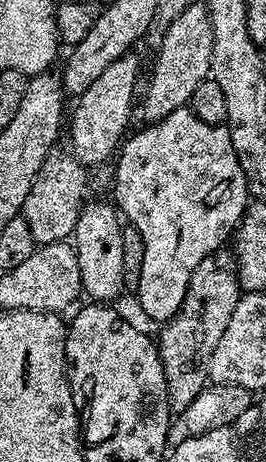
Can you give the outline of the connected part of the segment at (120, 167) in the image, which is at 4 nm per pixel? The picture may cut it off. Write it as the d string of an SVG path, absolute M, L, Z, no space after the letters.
M190 106L177 109L173 113L169 113L169 117L165 117L161 121L144 126L144 131L139 131L131 140L128 138L126 142L119 147L115 163L115 199L118 210L121 212L122 218L126 220L130 226L137 229L137 233L141 233L141 241L145 241L145 265L141 265L141 277L137 294L139 294L139 307L151 319L159 319L158 321L166 321L181 309L181 301L185 301L185 289L189 289L189 277L193 277L193 269L197 269L197 265L201 265L201 261L212 258L216 254L215 251L223 242L228 242L229 236L232 234L233 228L238 224L239 218L243 215L243 210L247 208L249 196L247 194L247 182L245 181L245 173L241 173L241 165L237 161L237 153L233 153L233 141L229 137L229 129L222 123L206 123L201 121L195 114L191 112Z

